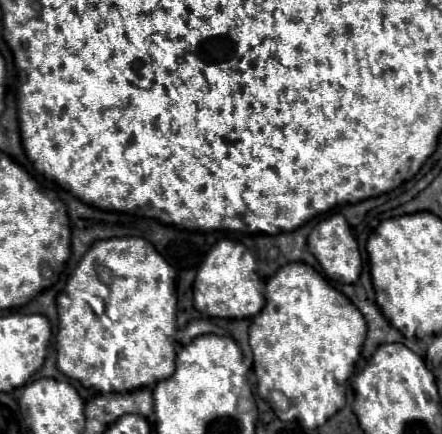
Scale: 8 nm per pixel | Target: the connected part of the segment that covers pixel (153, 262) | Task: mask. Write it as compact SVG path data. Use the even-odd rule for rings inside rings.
M138 236L98 240L84 254L80 264L56 299L58 370L100 394L154 388L156 382L174 374L176 359L176 270L156 252L152 242Z

